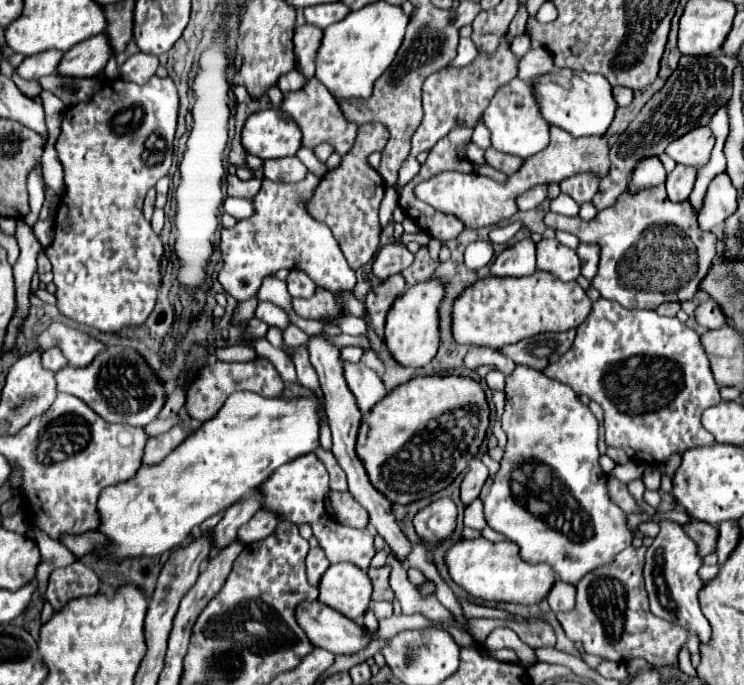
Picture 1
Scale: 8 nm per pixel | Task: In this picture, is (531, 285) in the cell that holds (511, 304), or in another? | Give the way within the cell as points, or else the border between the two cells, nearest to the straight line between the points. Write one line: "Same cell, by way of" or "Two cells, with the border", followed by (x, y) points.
Same cell, by way of (516, 288)

